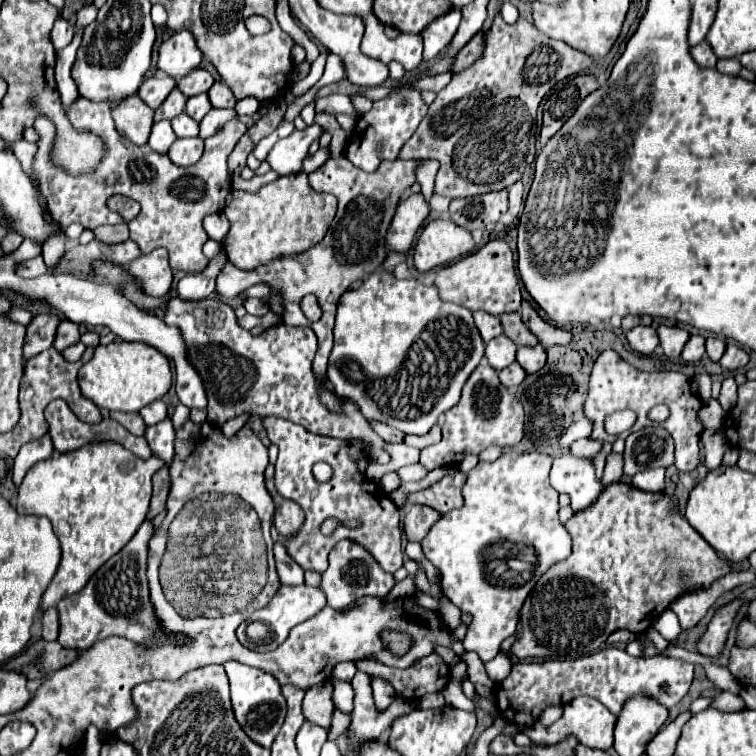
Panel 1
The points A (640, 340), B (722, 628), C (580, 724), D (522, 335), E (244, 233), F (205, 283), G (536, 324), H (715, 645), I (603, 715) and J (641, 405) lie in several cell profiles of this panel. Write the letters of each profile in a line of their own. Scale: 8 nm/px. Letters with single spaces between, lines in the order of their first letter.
A
B H
C I
D
E
F
G
J

